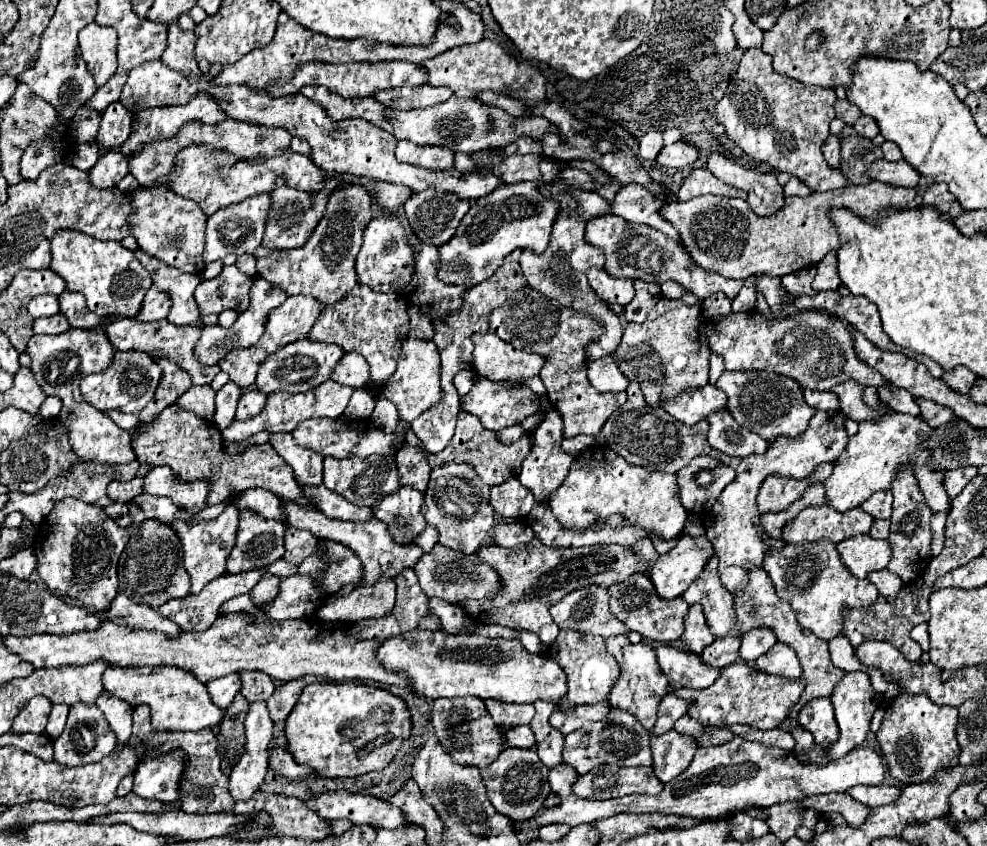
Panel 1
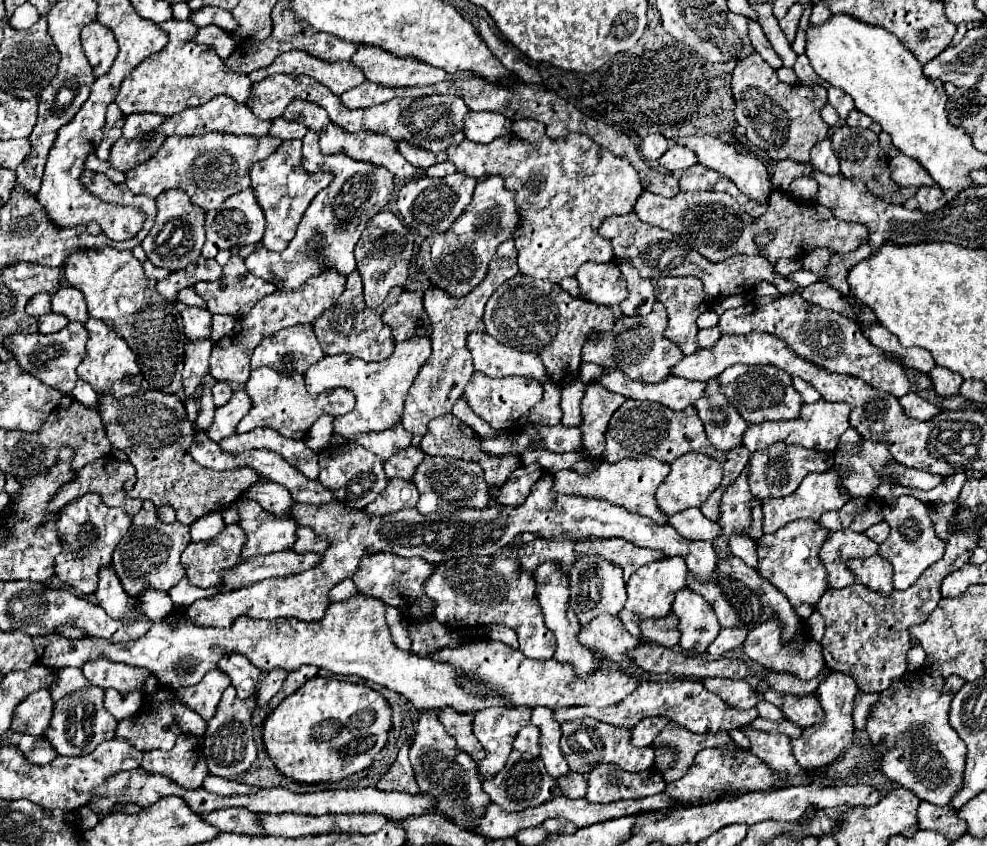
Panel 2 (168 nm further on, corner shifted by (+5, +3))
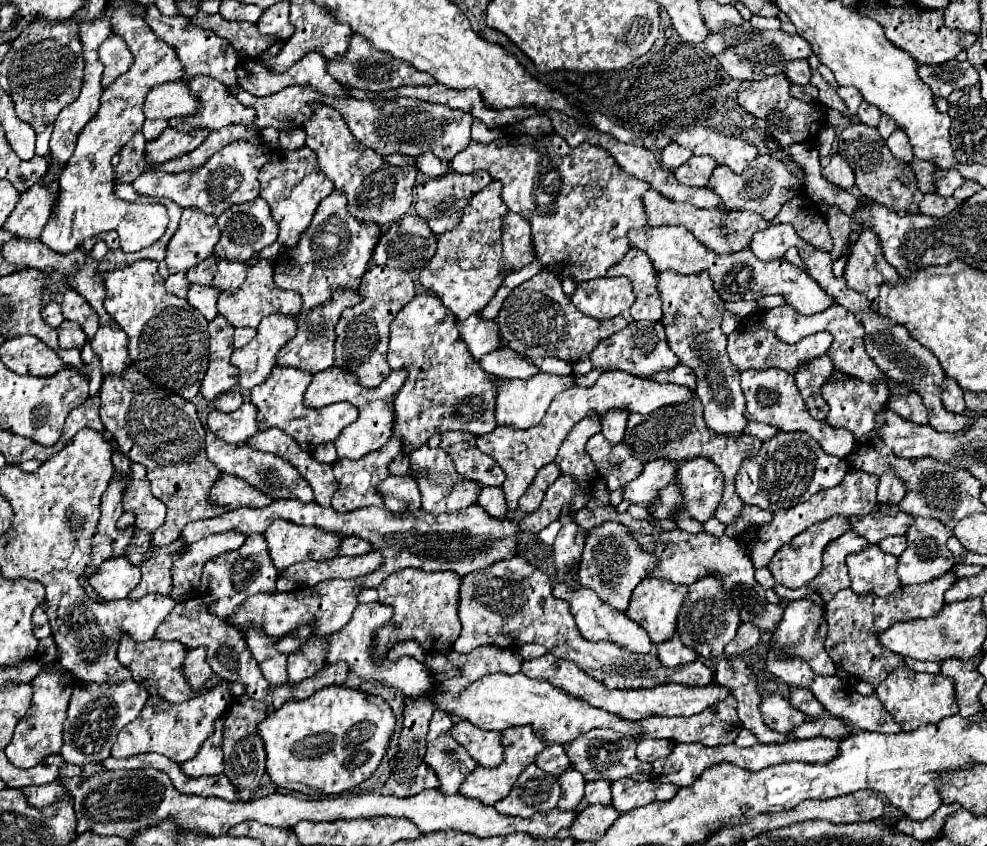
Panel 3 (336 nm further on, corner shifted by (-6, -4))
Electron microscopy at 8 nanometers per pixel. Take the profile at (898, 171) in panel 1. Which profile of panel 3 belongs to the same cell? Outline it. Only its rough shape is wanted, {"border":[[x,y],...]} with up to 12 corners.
{"border":[[936,171],[936,193],[950,197],[964,177],[960,171]]}

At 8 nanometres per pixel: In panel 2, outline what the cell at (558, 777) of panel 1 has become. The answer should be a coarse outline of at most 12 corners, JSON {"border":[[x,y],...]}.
{"border":[[567,772],[557,780],[561,794],[583,798],[587,778]]}

